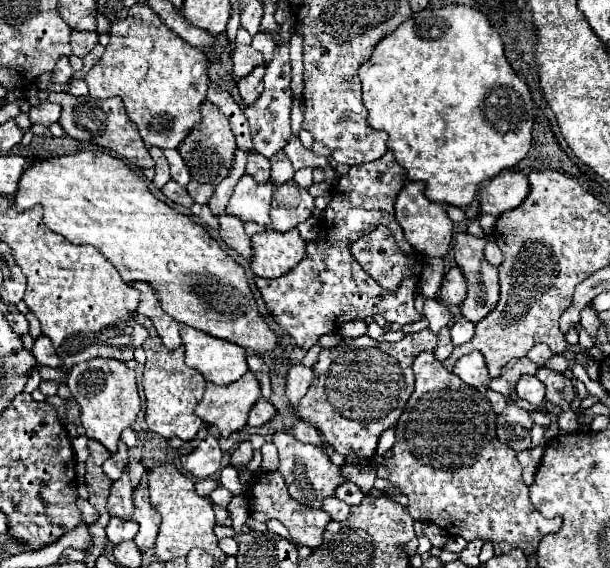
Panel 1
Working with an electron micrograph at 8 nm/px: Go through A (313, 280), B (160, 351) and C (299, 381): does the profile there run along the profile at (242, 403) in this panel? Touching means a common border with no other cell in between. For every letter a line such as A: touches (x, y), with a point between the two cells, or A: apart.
A: apart
B: touches (198, 403)
C: apart

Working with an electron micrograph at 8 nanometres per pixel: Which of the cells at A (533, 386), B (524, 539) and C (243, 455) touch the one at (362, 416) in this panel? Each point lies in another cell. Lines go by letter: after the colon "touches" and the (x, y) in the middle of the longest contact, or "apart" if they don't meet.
A: apart
B: touches (414, 384)
C: apart

